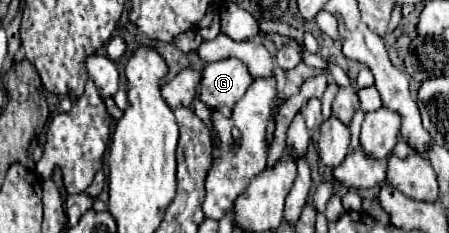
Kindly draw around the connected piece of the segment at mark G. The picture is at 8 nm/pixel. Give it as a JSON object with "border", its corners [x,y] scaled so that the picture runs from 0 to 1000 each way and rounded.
{"border":[[[532,253],[461,270],[452,296],[443,425],[465,459],[465,476],[514,494],[519,451],[546,408],[563,348],[563,322]]]}

